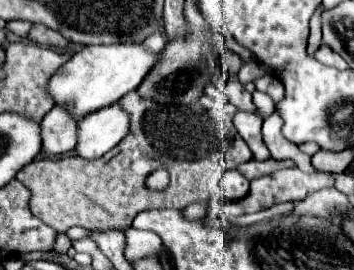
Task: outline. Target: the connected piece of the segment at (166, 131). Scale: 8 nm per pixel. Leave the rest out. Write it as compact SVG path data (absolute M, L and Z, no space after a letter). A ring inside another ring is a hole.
M135 91L127 93L119 103L131 115L131 131L115 149L111 149L109 153L105 153L103 157L93 159L93 161L85 161L83 157L77 157L77 155L63 157L63 159L35 159L17 173L17 179L25 187L29 187L29 191L33 193L31 211L59 233L67 231L73 225L79 225L85 229L125 231L131 227L133 217L145 209L169 209L169 207L185 209L189 203L197 201L197 195L193 193L195 187L181 185L179 177L177 177L181 171L185 171L185 167L189 167L189 163L205 159L205 153L207 153L207 159L217 157L225 169L235 169L237 165L241 165L253 157L251 149L247 147L247 143L243 141L243 137L237 133L237 129L231 123L225 123L225 125L215 123L209 117L209 113L199 105L191 105L191 107L189 105L157 105L155 101L143 99ZM155 169L167 169L171 175L171 183L165 191L149 191L145 187L145 177L149 173L153 173Z

